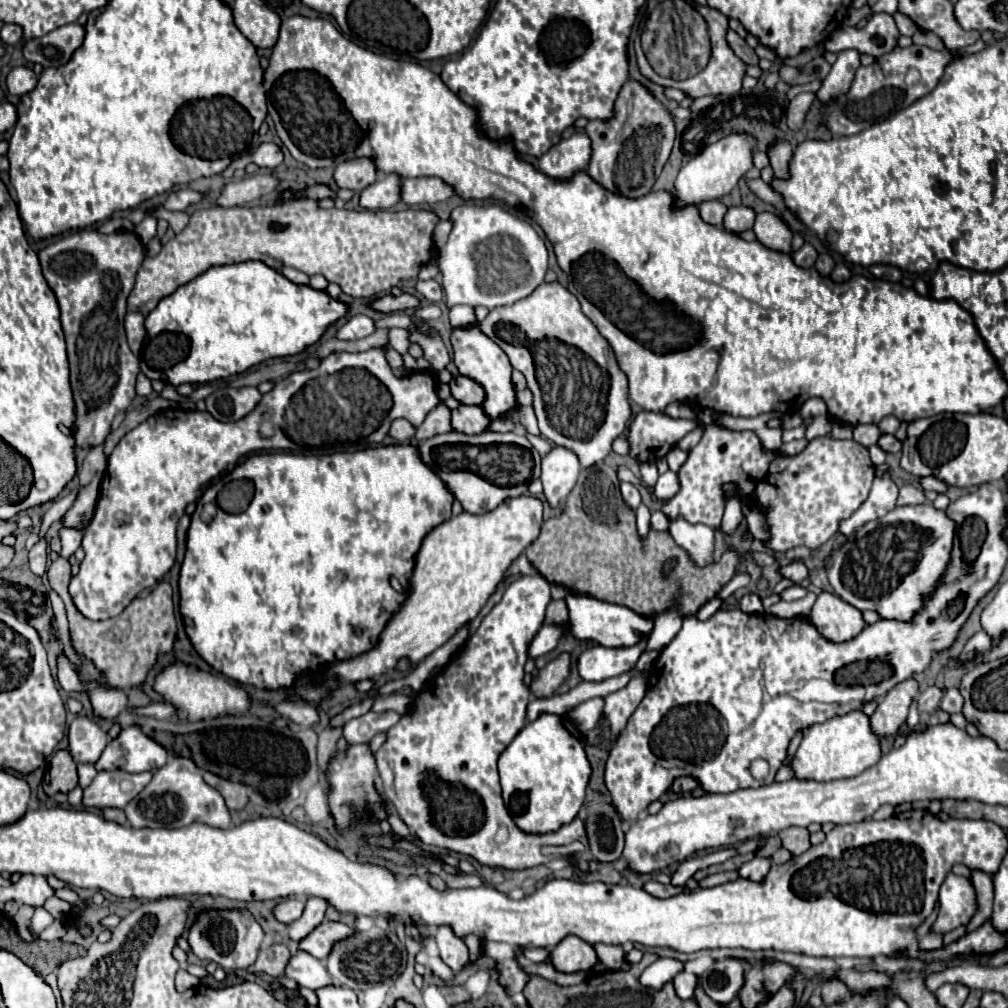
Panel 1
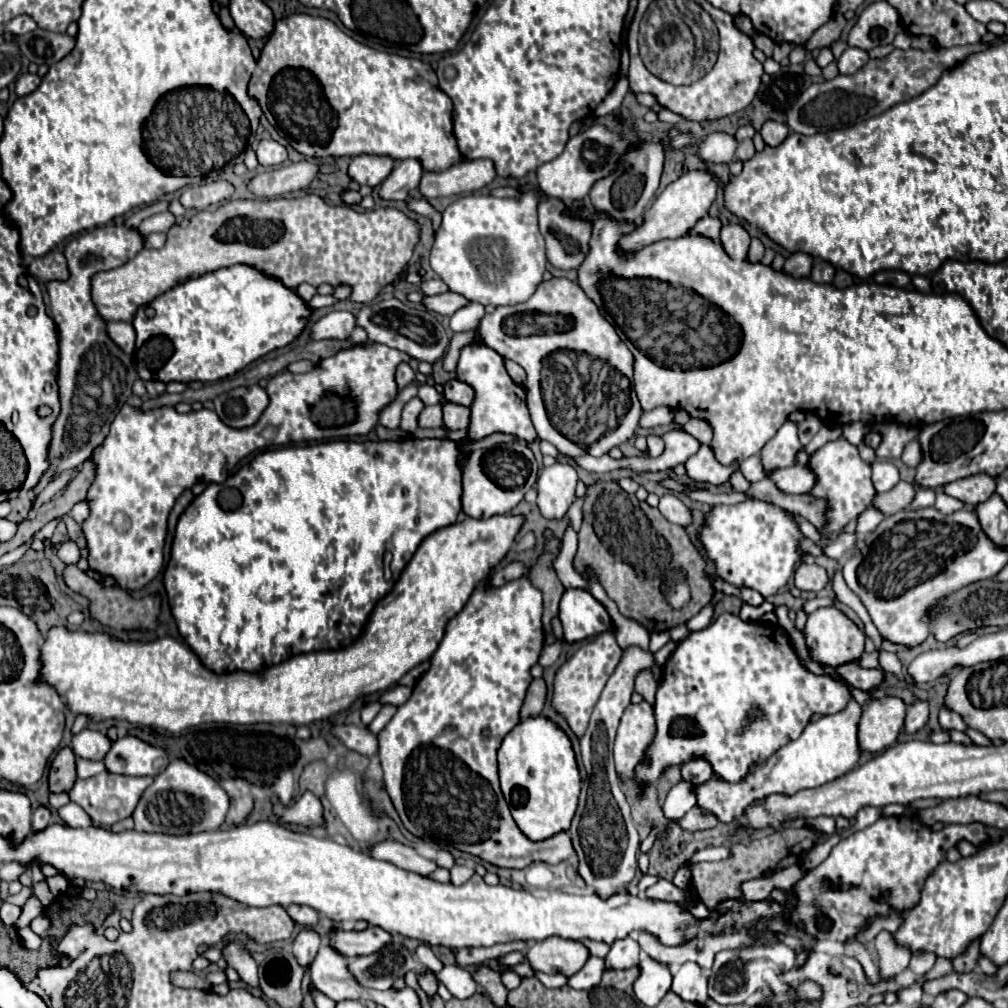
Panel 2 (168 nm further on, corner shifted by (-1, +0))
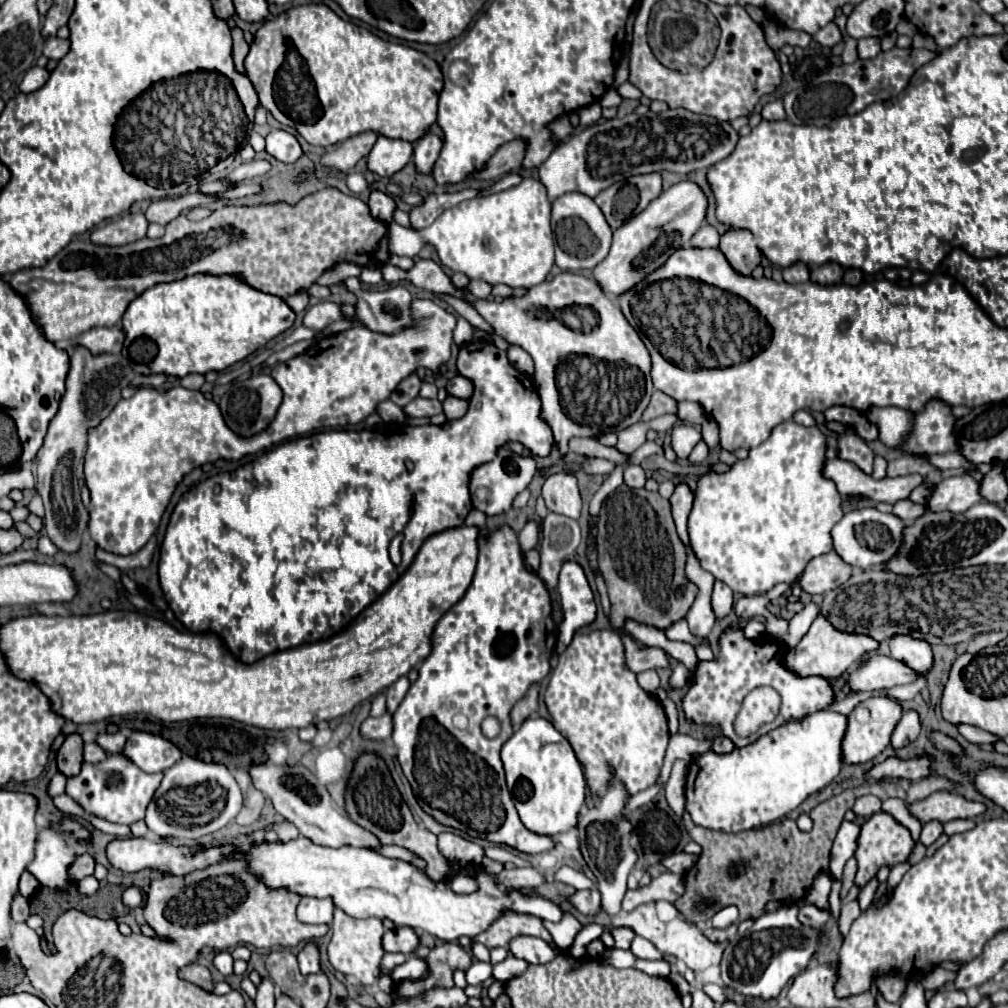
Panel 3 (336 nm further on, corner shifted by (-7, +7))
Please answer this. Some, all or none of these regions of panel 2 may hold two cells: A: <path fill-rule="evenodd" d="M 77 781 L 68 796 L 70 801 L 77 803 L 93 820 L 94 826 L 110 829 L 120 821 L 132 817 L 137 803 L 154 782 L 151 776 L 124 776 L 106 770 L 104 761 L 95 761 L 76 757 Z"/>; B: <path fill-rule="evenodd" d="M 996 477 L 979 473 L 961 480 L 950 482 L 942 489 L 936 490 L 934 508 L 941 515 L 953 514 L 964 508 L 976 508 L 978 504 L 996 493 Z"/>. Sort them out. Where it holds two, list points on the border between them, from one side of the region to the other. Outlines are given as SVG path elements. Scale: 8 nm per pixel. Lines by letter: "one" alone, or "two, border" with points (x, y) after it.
A: two, border (105, 770), (89, 777), (78, 779)
B: two, border (942, 489), (949, 495), (960, 499), (967, 506)

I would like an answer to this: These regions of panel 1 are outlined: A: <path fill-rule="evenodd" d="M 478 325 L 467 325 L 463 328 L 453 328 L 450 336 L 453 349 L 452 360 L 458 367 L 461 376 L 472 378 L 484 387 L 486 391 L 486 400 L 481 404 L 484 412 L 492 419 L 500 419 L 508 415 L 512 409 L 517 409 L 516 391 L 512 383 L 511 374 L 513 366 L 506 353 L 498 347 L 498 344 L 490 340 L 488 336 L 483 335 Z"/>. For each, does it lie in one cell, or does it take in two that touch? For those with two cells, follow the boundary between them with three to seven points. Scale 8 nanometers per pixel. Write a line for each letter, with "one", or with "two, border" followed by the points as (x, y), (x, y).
A: one

